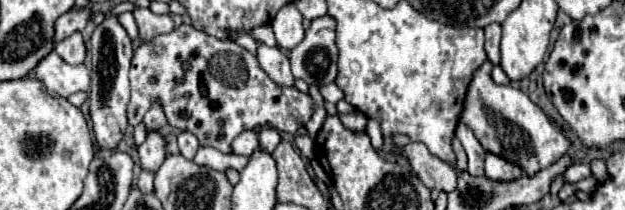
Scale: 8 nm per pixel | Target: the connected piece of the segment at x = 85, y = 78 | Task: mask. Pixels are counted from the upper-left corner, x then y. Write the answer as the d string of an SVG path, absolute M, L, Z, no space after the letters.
M55 50L35 68L35 76L45 84L51 96L71 96L89 90L89 70L83 64L67 64Z

